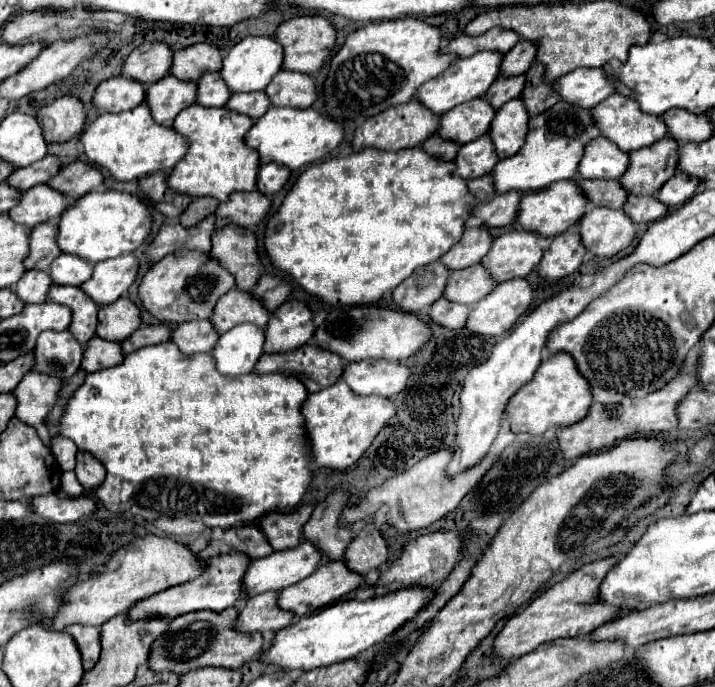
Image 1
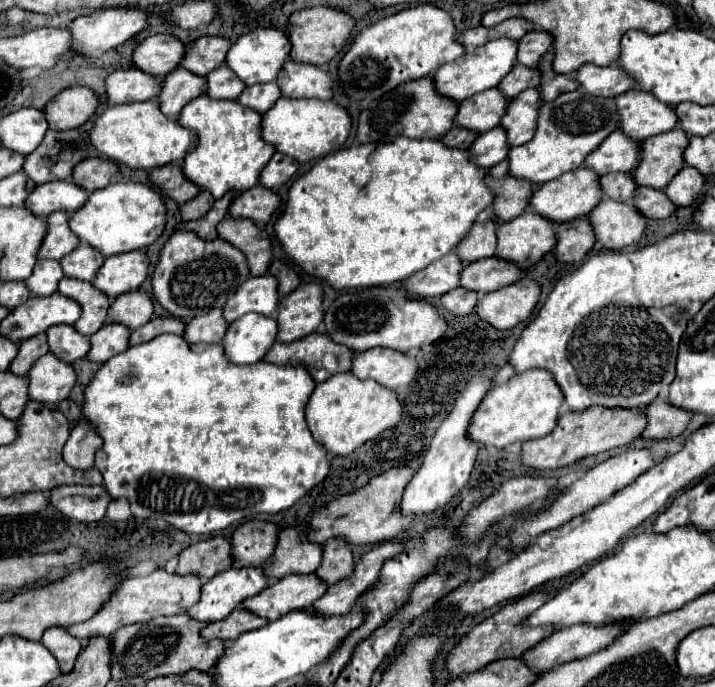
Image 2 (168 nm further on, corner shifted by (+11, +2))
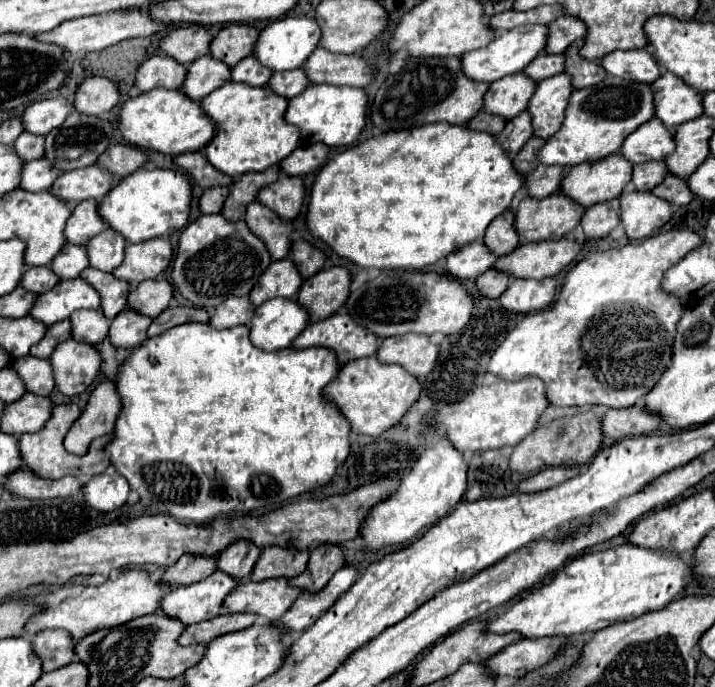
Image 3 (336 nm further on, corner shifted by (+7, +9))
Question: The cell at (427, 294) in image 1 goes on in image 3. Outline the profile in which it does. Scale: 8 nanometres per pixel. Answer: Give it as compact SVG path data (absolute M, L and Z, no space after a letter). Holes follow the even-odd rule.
M477 241L453 251L445 259L445 269L447 269L447 275L459 281L471 279L471 277L475 279L481 273L485 273L495 263L495 259L497 257L489 253L489 249L481 241Z

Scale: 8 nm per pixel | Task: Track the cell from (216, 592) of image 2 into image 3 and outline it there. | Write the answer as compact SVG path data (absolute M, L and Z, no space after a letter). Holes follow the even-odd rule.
M215 571L201 583L191 583L185 587L177 587L167 593L161 601L165 615L179 617L185 625L201 623L217 617L223 611L225 597L239 585L239 579L225 575L223 571Z

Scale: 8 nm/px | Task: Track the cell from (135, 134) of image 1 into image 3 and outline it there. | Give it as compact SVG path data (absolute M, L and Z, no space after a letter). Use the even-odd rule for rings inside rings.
M153 89L121 105L121 111L117 117L117 129L129 145L145 151L157 151L165 155L201 151L215 135L215 123L201 111L203 111L201 105L193 103L179 89L177 91Z

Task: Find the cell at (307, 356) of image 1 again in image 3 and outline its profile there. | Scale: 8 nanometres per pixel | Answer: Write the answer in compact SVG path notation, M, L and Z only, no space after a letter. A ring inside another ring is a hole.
M335 313L329 319L307 325L293 341L293 349L309 349L309 347L325 347L337 355L339 365L345 365L351 359L375 355L379 339L361 329L353 317L347 313Z

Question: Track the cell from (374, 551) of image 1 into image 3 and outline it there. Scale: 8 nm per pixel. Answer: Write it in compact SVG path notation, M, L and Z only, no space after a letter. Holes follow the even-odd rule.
M321 543L311 551L307 569L301 575L293 577L289 583L305 591L321 591L335 575L335 571L339 571L343 565L345 565L345 555L341 547L331 543Z

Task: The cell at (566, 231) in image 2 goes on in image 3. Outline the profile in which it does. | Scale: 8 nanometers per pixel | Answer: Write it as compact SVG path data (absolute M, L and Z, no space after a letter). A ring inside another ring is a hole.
M617 199L587 207L581 217L581 227L587 239L607 237L609 231L617 225L619 225L619 201Z

